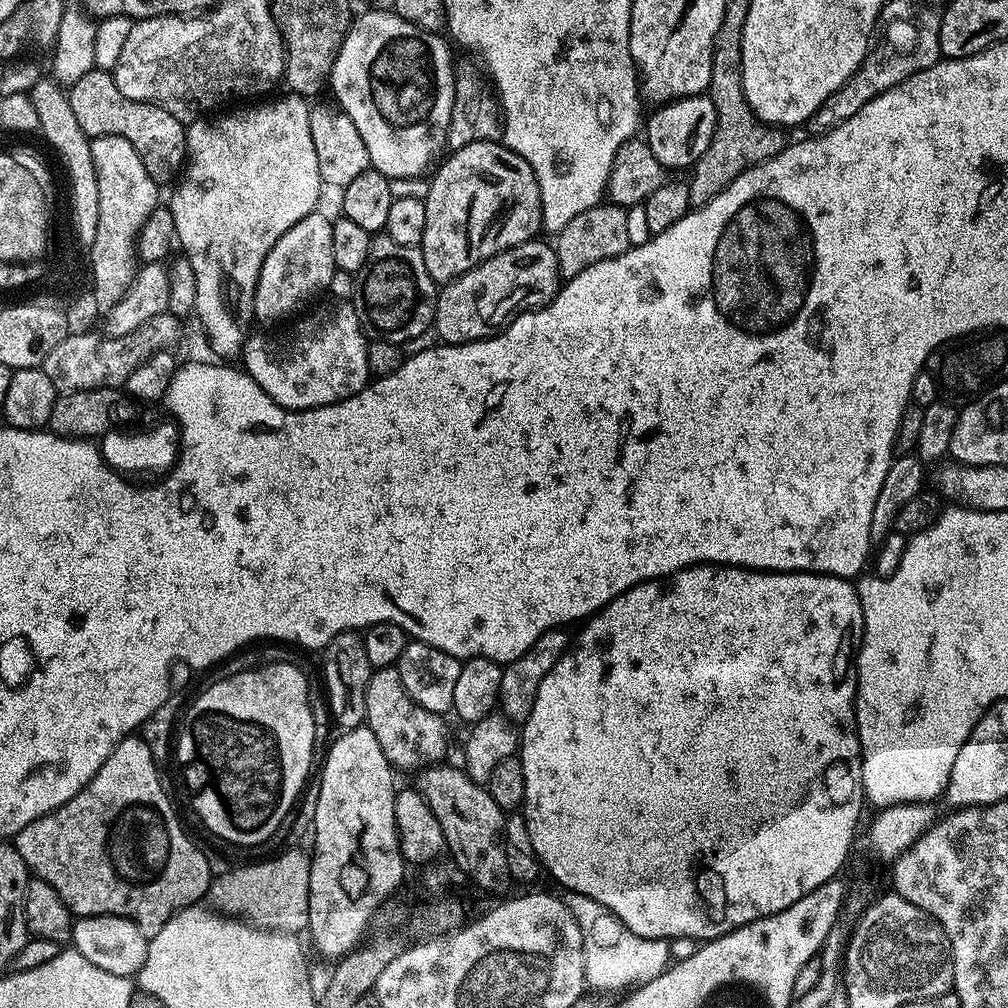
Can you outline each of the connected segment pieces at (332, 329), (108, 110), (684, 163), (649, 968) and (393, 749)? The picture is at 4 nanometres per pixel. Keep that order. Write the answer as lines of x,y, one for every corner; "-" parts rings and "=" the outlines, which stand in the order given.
346,300
329,303
298,321
296,329
285,336
249,335
244,341
243,371
283,408
317,408
342,402
369,383
366,350
370,341
360,328
356,307
=
93,70
82,74
78,82
70,85
67,94
70,98
70,107
74,109
74,118
78,118
78,126
82,126
89,138
126,138
126,142
130,142
130,146
138,150
138,158
142,158
146,174
150,174
150,178
154,178
158,186
168,183
171,185
181,175
186,164
188,146
185,121
174,118
174,114
166,114
166,110
153,104
134,102
126,98
126,94
118,90
115,75
111,71
=
701,94
683,96
680,100
669,100
661,103
657,108
660,109
646,120
646,132
648,128
646,142
654,158
658,158
658,162
665,170
691,169
692,165
698,162
698,158
706,154
706,146
710,146
710,138
714,134
716,125
714,102
708,95
=
568,892
563,897
563,901
564,905
574,914
574,922
578,922
584,935
584,983
591,991
593,988
596,992
620,992
616,994
624,994
633,986
639,986
658,978
658,974
662,974
664,969
669,967
669,941
651,940
634,934
613,914
612,909
602,906
594,898
586,898
586,894
581,892
=
399,667
378,668
373,671
370,682
366,686
366,727
374,730
374,738
378,738
378,746
382,746
382,754
386,754
393,769
413,768
434,764
445,759
444,751
448,748
448,736
444,733
441,713
431,712
406,694
402,686

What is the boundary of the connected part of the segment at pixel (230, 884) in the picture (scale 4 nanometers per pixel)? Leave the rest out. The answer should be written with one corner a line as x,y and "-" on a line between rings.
300,848
284,852
266,863
247,863
236,866
236,869
217,875
209,888
209,899
219,911
230,916
241,916
261,928
268,928
272,931
301,933
308,927
309,922
309,866
311,859
309,855

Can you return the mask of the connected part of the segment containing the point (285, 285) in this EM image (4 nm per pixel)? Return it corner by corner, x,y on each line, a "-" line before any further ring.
323,211
311,212
302,222
290,226
278,242
266,254
259,272
258,286
255,287
253,315
262,320
280,320
292,312
307,296
324,292
337,270
334,262
334,232
332,220
324,217

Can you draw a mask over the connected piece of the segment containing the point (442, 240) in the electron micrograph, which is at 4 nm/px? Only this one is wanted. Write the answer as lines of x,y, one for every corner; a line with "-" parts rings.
496,140
470,142
470,146
457,148
451,155
440,169
435,169
436,177
428,188
428,196
423,197
426,206
426,234
422,234
419,250
424,255
426,270
437,282
455,280
494,254
525,244
542,228
538,180
534,178
534,172
524,158

